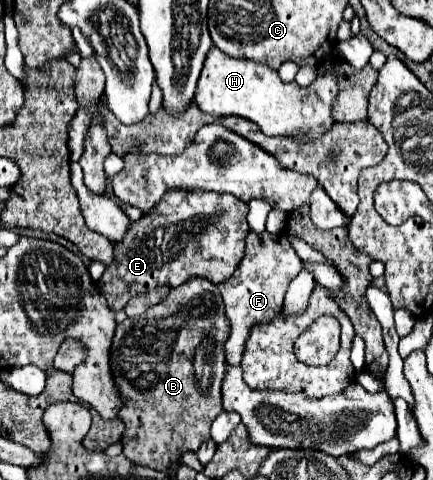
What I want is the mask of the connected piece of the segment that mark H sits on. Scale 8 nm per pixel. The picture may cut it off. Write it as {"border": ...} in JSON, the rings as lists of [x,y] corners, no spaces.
{"border":[[[210,48],[194,100],[196,106],[210,116],[240,116],[258,124],[266,136],[286,136],[296,142],[306,142],[322,138],[322,134],[334,124],[332,104],[336,96],[338,80],[334,60],[324,62],[318,68],[318,76],[308,88],[300,88],[296,82],[282,82],[278,72],[264,64],[230,58],[222,50]]]}

